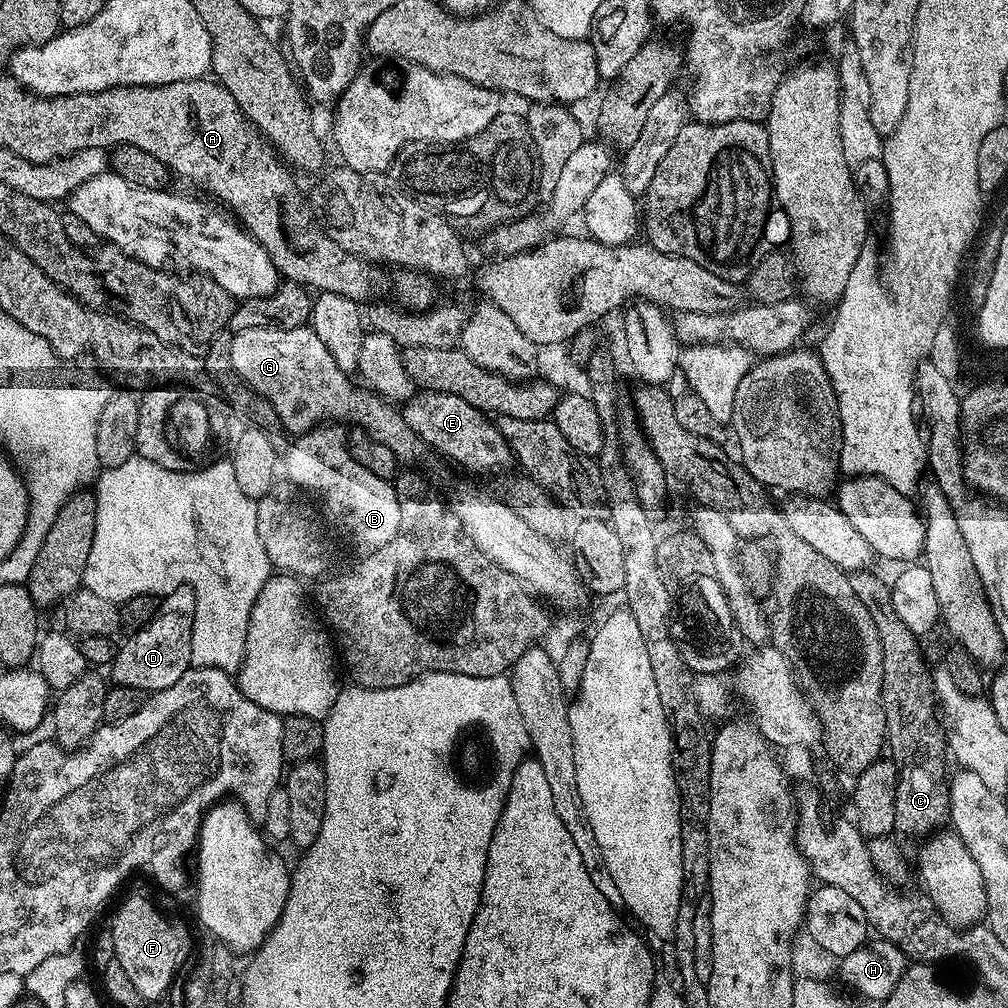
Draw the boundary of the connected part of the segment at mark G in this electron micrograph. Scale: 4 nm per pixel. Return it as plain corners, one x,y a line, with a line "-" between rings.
311,327
255,328
235,333
230,346
230,362
241,380
245,380
255,392
265,396
270,406
274,406
281,425
285,429
289,428
292,434
303,434
325,422
347,422
349,425
369,432
384,446
390,446
390,450
394,450
397,461
416,460
426,452
424,441
414,434
414,430
410,430
410,426
406,426
403,415
397,409
395,412
392,409
395,407
389,401
377,396
371,390
355,392
352,389
353,377
341,370
338,362
334,362
334,354
326,350
322,338
318,338
318,334
314,334

